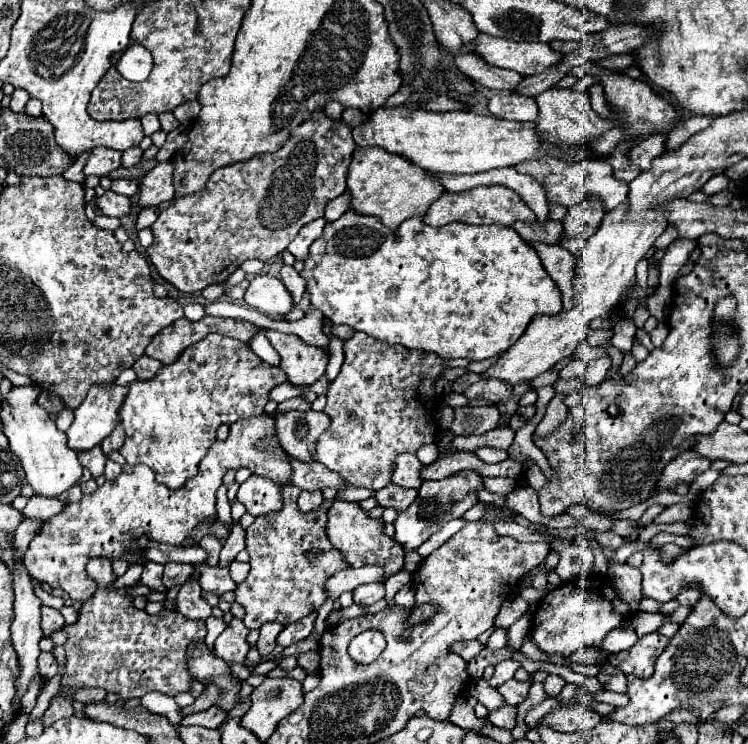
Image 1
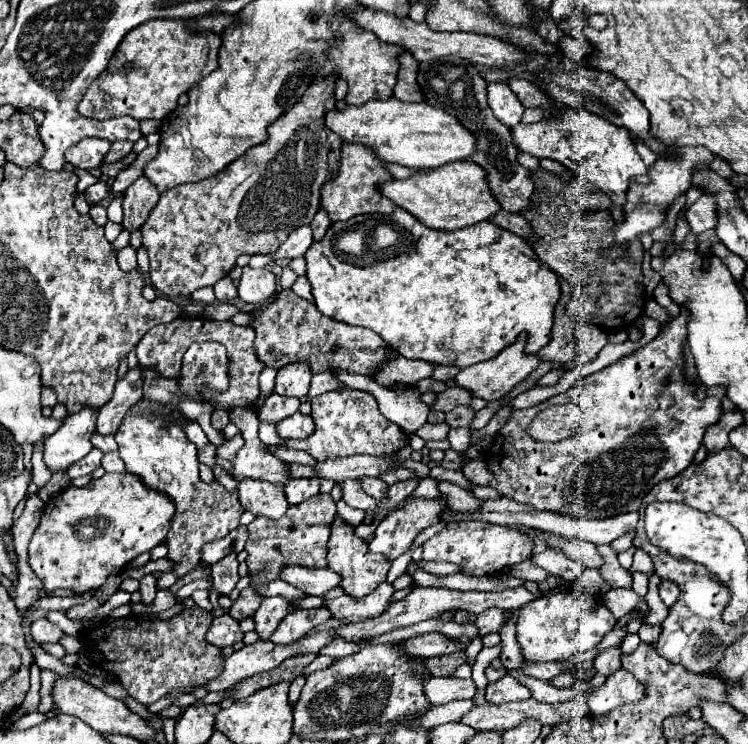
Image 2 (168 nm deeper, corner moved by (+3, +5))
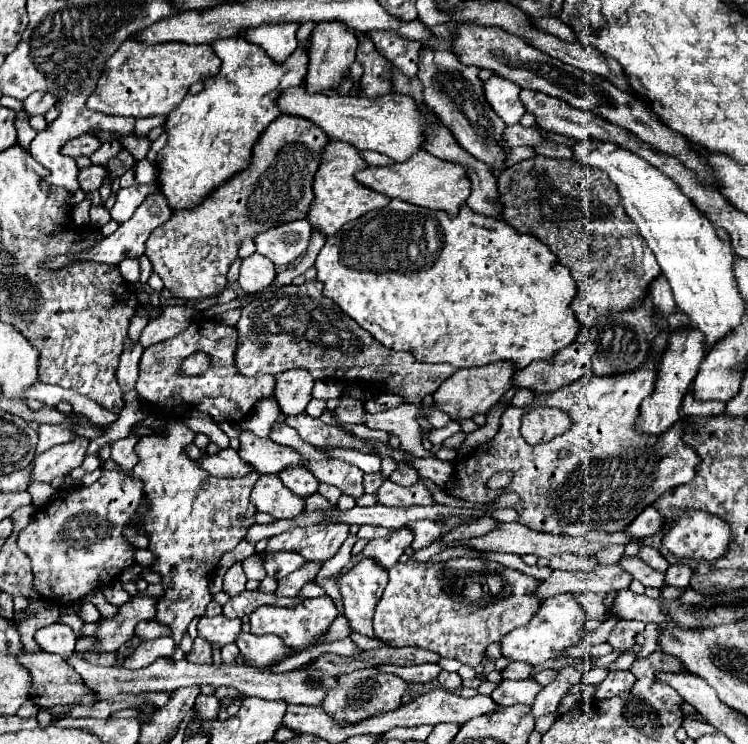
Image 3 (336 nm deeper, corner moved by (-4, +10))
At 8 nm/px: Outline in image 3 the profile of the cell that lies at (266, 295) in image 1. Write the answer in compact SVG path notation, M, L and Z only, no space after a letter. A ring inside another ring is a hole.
M252 254L242 260L238 284L246 294L256 294L264 292L274 282L274 276L276 276L274 264L266 256Z

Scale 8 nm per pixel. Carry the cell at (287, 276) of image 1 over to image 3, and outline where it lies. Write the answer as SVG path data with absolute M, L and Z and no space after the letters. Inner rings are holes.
M318 280L270 290L272 292L266 290L254 298L252 304L246 304L240 322L236 324L240 342L236 350L236 366L246 376L306 368L316 380L384 382L390 392L404 396L406 402L422 402L426 394L436 392L438 386L456 372L450 364L418 362L408 352L396 352L394 348L382 346L370 332L360 328L344 312L338 312L338 308L322 296L322 284ZM324 314L332 314L332 318L324 318Z

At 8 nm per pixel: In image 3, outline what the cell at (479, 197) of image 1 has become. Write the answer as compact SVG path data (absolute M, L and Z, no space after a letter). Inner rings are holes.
M426 150L414 154L410 160L402 162L402 164L392 164L386 168L368 166L366 170L356 174L356 180L380 194L386 194L388 198L400 198L414 206L424 206L430 210L444 210L448 214L456 214L462 206L466 206L466 200L472 192L472 184L470 184L466 166L440 160L432 154L428 154Z

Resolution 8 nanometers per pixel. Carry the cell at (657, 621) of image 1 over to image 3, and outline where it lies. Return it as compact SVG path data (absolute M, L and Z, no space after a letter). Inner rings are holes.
M631 652L623 653L609 666L608 671L617 672L622 670L630 670L635 659L636 659L635 653Z

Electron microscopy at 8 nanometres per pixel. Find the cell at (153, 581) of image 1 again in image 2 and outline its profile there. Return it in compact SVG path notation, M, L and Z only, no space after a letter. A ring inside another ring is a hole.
M145 575L143 579L141 579L141 589L139 589L139 593L141 593L141 603L143 605L151 605L153 601L155 601L155 593L157 593L157 589L155 589L155 577L153 575Z

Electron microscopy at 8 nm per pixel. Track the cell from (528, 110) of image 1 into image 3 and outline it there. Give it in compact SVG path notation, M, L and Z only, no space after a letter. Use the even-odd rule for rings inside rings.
M492 76L490 80L484 82L484 92L486 92L486 100L490 102L492 110L508 124L512 126L514 122L518 122L524 114L526 108L520 102L518 94L520 94L520 86L514 84L512 80L500 78L500 76Z

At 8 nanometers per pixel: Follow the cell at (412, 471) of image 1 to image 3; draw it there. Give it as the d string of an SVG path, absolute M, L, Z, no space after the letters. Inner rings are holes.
M250 432L240 434L240 456L260 474L280 474L286 468L306 466L306 460L298 450L280 446L270 438L258 438Z

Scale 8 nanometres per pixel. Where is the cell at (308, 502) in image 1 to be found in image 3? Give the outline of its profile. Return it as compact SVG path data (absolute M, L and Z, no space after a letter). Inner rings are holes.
M290 468L290 470L282 472L282 474L278 474L278 478L280 478L294 494L298 494L298 496L302 496L302 498L306 498L306 496L318 492L318 486L320 486L318 478L316 478L310 470L306 470L306 468Z

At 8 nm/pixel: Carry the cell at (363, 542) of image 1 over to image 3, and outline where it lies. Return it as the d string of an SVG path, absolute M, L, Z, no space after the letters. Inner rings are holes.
M364 558L346 574L338 576L336 582L344 600L344 614L350 628L364 636L374 636L374 604L380 600L388 584L386 568L382 568L374 558Z

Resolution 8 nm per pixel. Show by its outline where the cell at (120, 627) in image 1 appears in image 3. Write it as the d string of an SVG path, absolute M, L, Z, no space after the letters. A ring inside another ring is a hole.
M196 638L192 650L186 654L186 660L192 664L212 664L212 644Z

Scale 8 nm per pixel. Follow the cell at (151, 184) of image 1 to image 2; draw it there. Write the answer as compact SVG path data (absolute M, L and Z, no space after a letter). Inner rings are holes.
M143 175L123 193L123 197L125 199L123 199L123 223L121 225L125 231L131 233L147 221L151 209L159 203L161 195L155 189L155 185Z

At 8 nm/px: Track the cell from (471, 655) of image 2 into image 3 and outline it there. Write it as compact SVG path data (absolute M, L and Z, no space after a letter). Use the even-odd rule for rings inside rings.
M442 670L440 676L438 676L438 682L444 688L448 688L448 690L456 690L456 688L462 686L462 678L460 678L458 672L446 672L446 670Z

